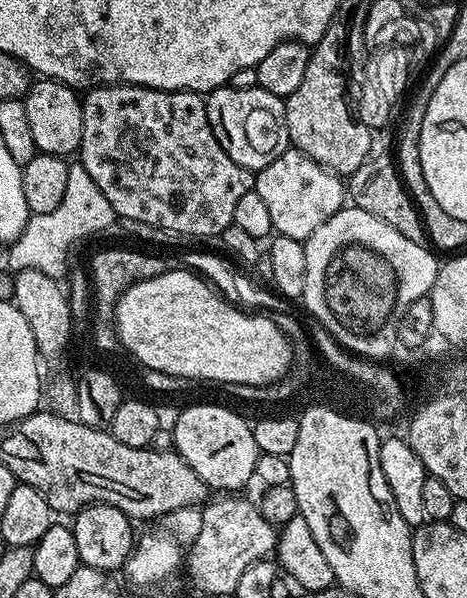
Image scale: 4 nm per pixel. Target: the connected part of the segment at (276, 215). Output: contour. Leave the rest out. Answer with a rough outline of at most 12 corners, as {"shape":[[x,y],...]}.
{"shape":[[294,148],[253,188],[302,243],[345,206],[344,179]]}

